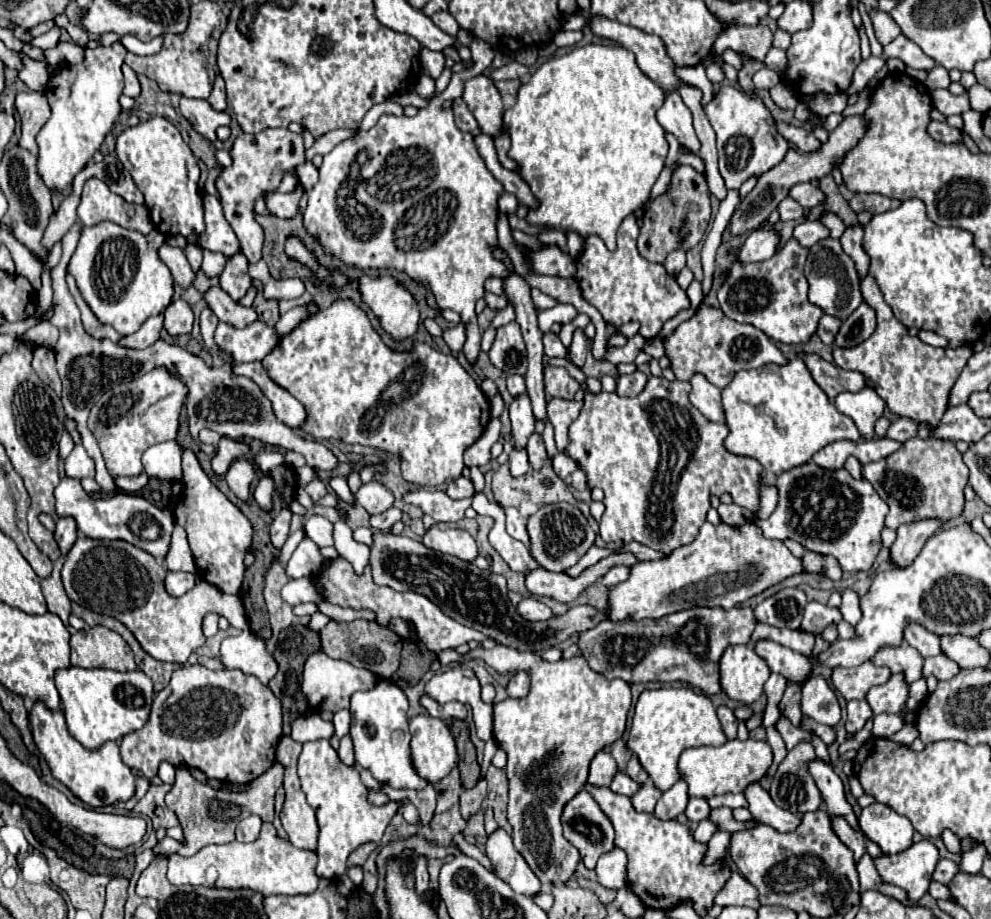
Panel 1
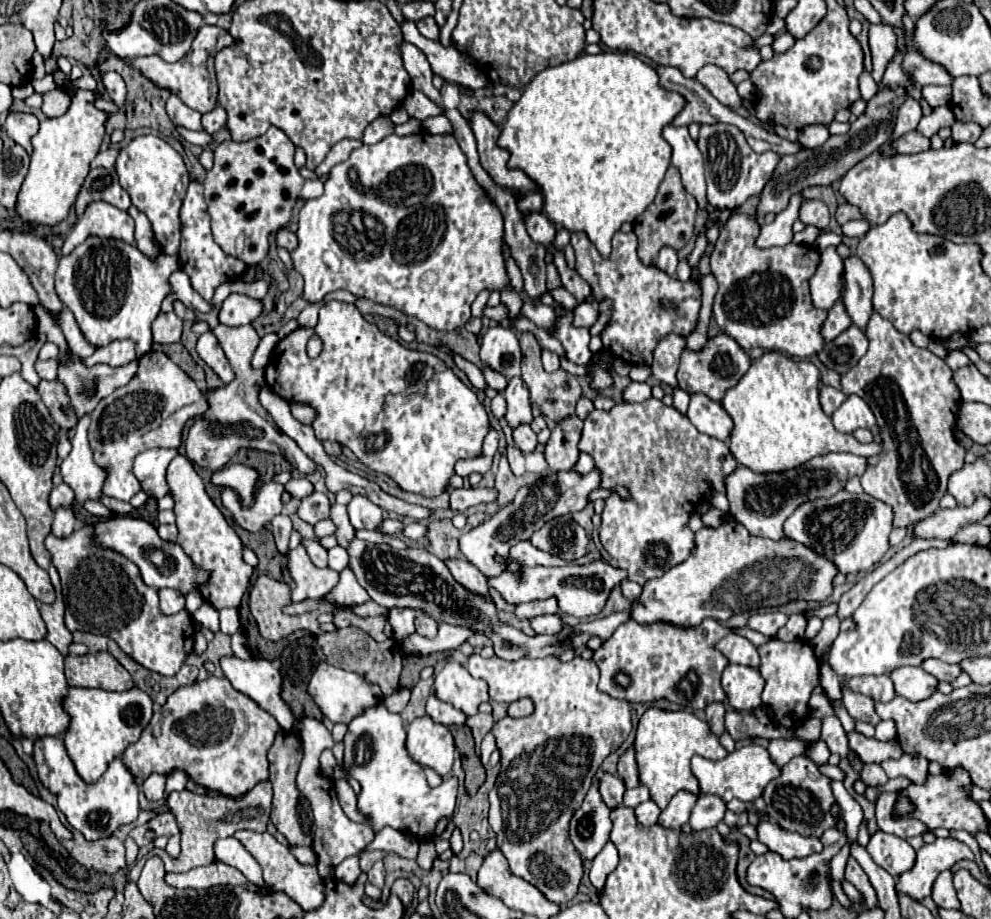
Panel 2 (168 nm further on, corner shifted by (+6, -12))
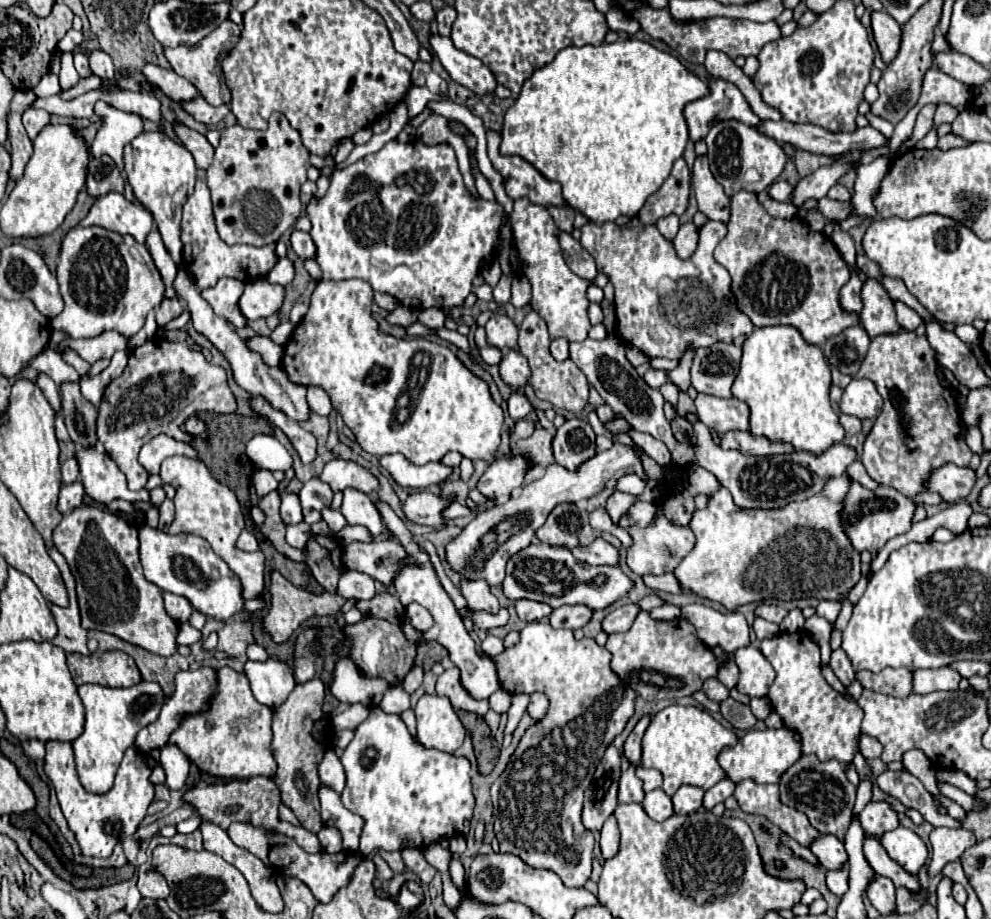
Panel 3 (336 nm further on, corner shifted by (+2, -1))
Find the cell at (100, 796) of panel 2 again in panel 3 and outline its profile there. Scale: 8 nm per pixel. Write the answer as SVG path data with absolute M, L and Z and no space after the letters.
M49 740L45 744L45 748L47 748L45 774L57 792L61 810L69 822L69 828L75 832L83 854L107 858L113 852L113 846L121 840L121 836L133 834L137 830L139 822L147 814L147 808L153 800L153 784L149 782L151 768L145 766L143 754L137 748L127 748L123 762L117 770L113 788L105 794L93 794L93 792L87 792L79 782L71 742Z

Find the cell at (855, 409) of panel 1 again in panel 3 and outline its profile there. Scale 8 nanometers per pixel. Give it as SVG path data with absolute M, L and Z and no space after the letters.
M865 378L851 380L851 384L843 390L839 408L843 414L851 414L861 420L875 418L881 412L881 396L877 394L873 382Z

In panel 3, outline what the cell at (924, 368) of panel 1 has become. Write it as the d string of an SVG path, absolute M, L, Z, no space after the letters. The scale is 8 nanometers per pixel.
M901 328L897 334L879 334L871 338L869 352L855 374L855 378L869 378L877 392L883 398L883 410L875 420L875 426L871 434L865 440L861 462L867 470L867 474L883 486L891 486L905 494L907 498L915 498L917 494L927 492L927 478L933 470L953 462L957 466L969 466L973 452L969 450L965 436L961 432L961 416L959 416L959 402L953 392L953 388L945 388L939 382L937 376L937 356L931 348L927 336L917 336L915 332L909 332Z

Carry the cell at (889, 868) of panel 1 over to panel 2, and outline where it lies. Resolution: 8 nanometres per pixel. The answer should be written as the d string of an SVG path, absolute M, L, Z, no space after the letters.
M951 837L925 843L917 851L915 867L897 879L897 891L921 901L931 895L931 887L941 871L951 869L961 859L975 859L973 851Z

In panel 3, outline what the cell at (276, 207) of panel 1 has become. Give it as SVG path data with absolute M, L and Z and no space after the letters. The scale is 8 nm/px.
M293 230L291 234L291 248L299 258L313 258L313 240L309 238L307 232Z

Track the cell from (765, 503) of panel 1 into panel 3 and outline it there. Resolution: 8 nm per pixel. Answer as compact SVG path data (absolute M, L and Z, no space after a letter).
M703 422L693 426L691 440L697 456L697 464L713 472L715 478L733 494L733 500L741 508L759 508L773 510L783 508L791 502L805 500L813 494L819 494L829 478L845 474L847 466L857 460L857 450L849 444L833 444L823 454L813 452L791 452L779 456L745 456L739 450L723 450L713 444L709 438L709 428Z

